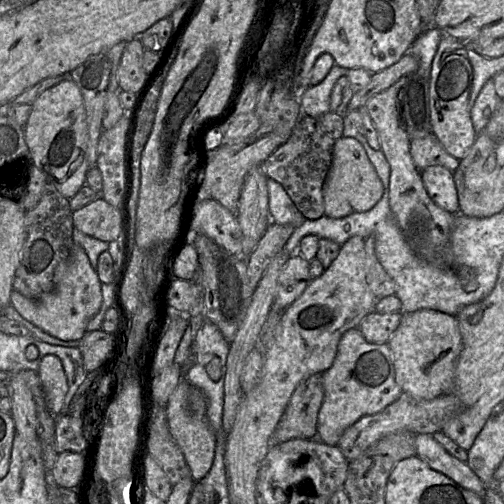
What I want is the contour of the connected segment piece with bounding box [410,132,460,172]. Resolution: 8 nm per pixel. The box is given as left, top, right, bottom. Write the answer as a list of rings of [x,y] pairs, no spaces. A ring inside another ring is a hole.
[[[433,132],[424,138],[412,139],[410,153],[414,164],[420,171],[429,166],[440,165],[454,172],[460,162],[444,149]]]

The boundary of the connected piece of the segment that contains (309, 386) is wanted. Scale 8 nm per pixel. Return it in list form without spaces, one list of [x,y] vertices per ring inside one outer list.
[[[322,373],[302,379],[273,433],[273,443],[295,438],[316,438],[318,414],[324,399]]]

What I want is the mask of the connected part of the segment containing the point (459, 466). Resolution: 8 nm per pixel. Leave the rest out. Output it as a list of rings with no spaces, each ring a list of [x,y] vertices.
[[[416,434],[415,446],[416,456],[425,461],[430,468],[444,474],[461,487],[473,491],[483,499],[486,486],[480,478],[466,462],[449,454],[432,435]]]

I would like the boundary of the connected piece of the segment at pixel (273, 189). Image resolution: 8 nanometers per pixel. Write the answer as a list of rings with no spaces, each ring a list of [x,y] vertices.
[[[268,178],[267,189],[272,222],[290,224],[294,228],[298,228],[306,221],[280,183]]]

